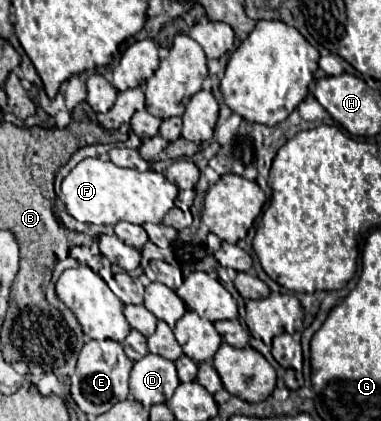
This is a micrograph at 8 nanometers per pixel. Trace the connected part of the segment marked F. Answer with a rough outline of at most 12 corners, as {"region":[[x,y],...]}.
{"region":[[84,159],[60,201],[84,223],[160,223],[178,187],[162,173]]}

